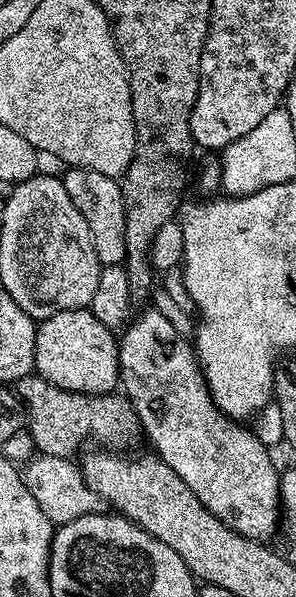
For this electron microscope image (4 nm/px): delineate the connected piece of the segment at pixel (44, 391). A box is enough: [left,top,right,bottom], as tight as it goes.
[17,376,141,459]

